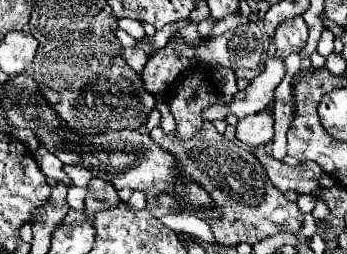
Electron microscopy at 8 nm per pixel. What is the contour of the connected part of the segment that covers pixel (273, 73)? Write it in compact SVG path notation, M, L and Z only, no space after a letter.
M266 59L264 71L256 79L252 79L246 89L234 95L234 101L228 107L228 111L238 119L264 111L272 99L274 89L282 81L284 73L286 73L286 65L282 59Z

